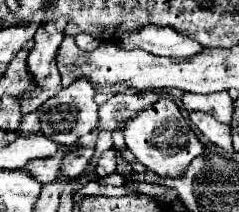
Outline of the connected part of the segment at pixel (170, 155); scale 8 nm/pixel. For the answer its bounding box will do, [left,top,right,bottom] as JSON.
[123,97,205,177]

